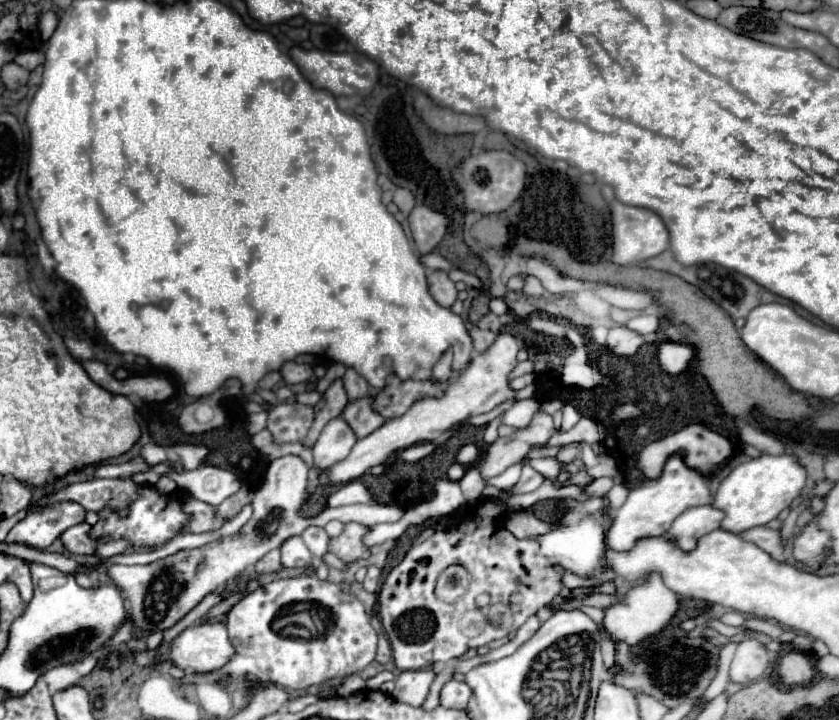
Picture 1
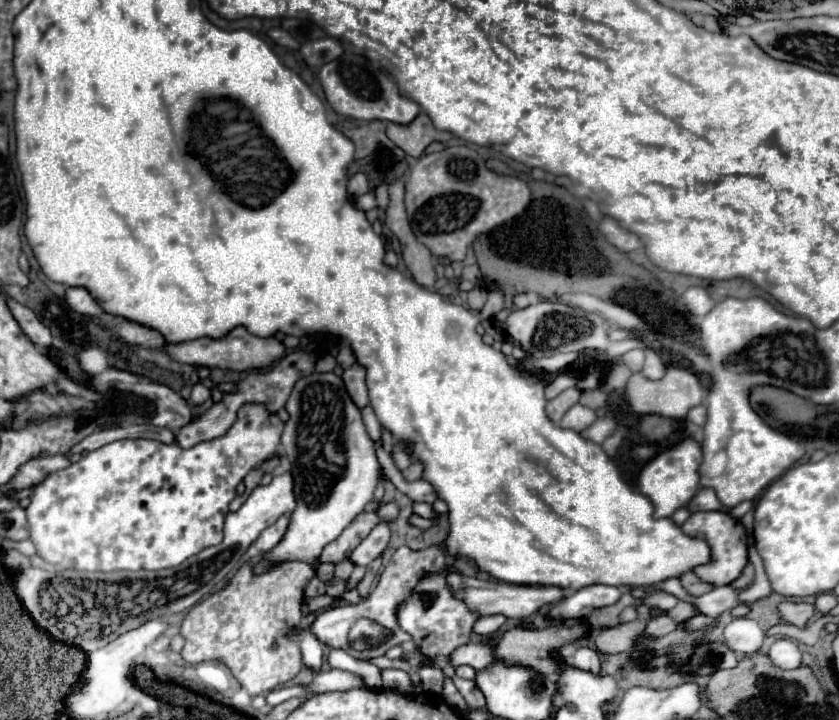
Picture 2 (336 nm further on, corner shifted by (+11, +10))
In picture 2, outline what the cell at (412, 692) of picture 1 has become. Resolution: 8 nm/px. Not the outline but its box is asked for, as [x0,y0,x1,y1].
[306,671,364,693]

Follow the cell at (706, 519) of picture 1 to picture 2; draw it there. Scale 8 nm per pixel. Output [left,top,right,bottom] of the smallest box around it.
[688,487,722,511]

